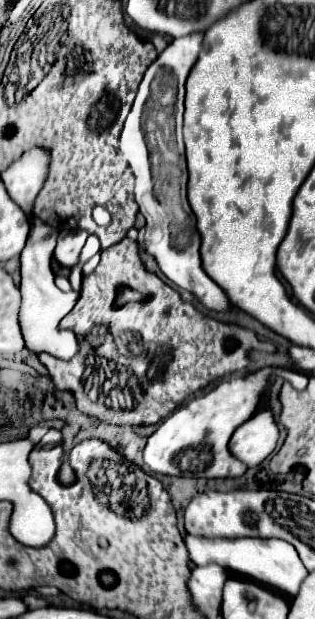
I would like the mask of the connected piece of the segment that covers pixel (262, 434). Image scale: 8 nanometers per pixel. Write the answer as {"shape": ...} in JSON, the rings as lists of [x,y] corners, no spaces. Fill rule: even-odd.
{"shape":[[[263,409],[255,413],[247,423],[237,427],[229,441],[229,449],[247,467],[257,467],[273,453],[277,439],[279,429],[275,425],[273,413],[269,409]]]}

